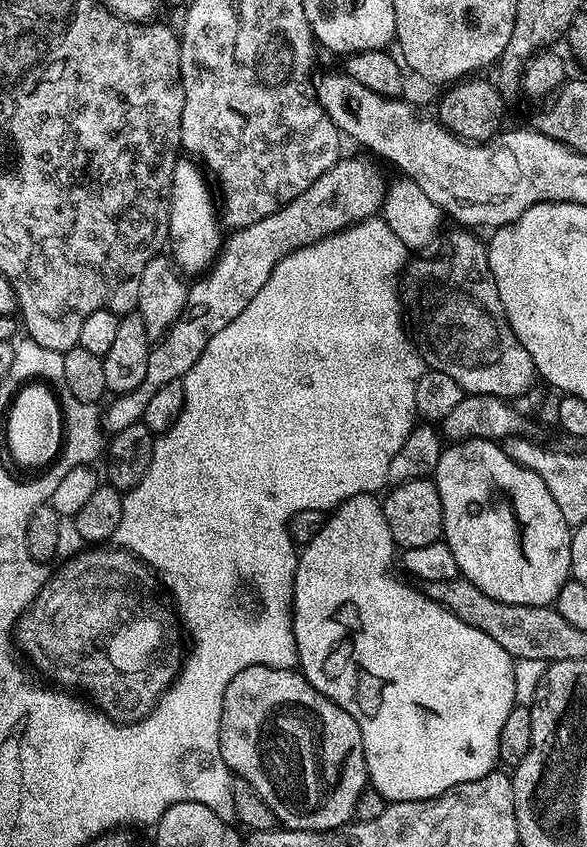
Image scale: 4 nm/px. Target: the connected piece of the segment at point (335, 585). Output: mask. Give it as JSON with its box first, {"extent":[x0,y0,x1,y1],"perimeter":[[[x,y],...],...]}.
{"extent":[292,495,517,802],"perimeter":[[[375,495],[355,496],[341,504],[325,519],[322,530],[314,542],[303,545],[296,561],[296,577],[292,587],[292,634],[296,643],[296,658],[299,671],[314,690],[318,690],[327,700],[333,700],[346,714],[358,722],[358,730],[364,743],[364,757],[368,767],[368,778],[371,787],[383,794],[389,802],[401,800],[435,800],[444,792],[451,792],[460,784],[477,780],[493,771],[498,764],[498,734],[502,734],[502,725],[506,714],[517,707],[514,698],[514,661],[494,638],[486,638],[482,630],[466,626],[452,612],[447,612],[440,604],[425,596],[419,587],[411,583],[403,584],[396,580],[392,573],[392,563],[397,563],[398,549],[392,540],[390,526],[386,522],[384,505]]]}

